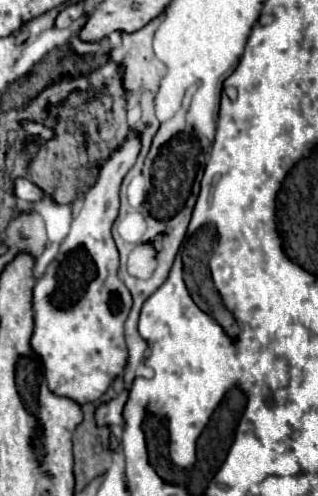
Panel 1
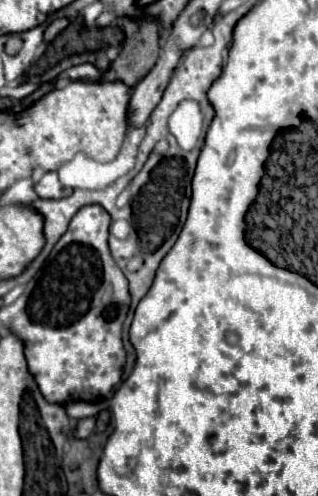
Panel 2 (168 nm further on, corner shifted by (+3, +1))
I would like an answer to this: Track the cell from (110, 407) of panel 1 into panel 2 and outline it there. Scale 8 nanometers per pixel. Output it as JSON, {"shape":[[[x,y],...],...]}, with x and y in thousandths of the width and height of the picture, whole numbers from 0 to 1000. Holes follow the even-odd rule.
{"shape":[[[261,843],[242,851],[242,863],[236,863],[236,883],[274,883],[299,863],[299,843]]]}

